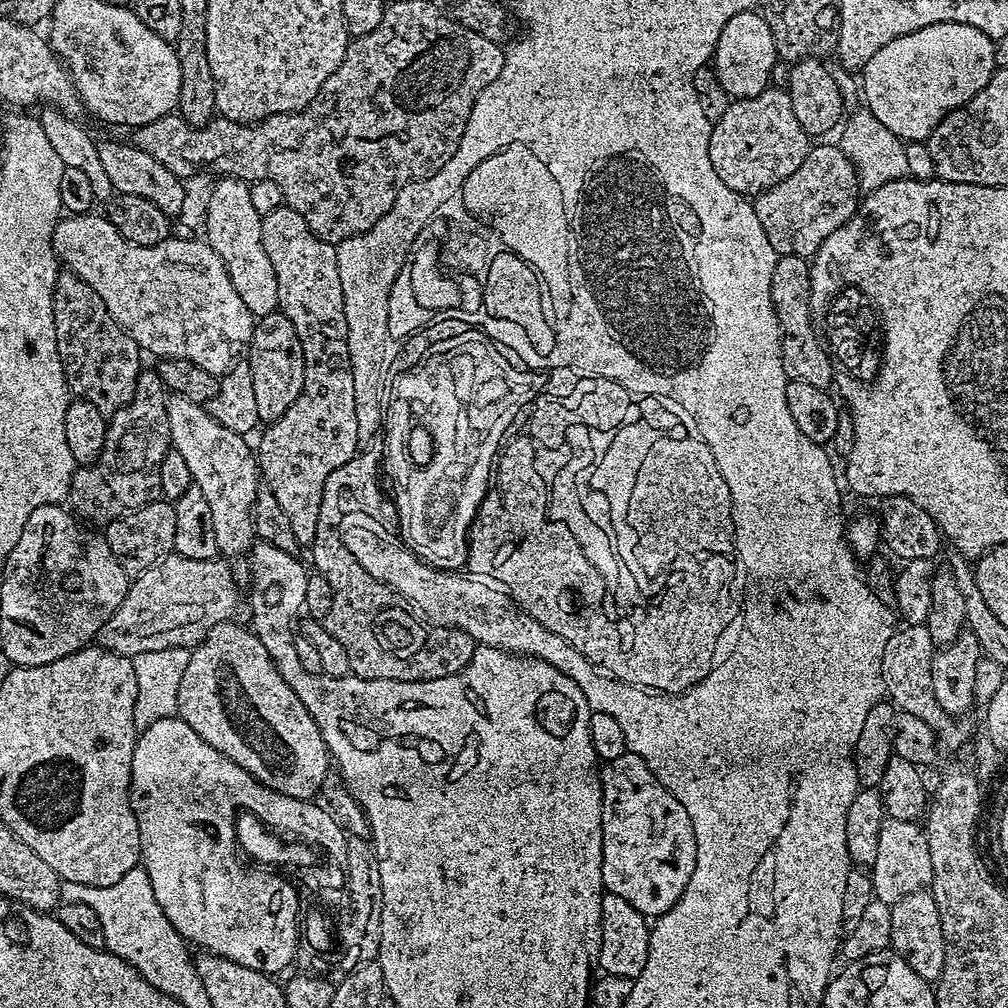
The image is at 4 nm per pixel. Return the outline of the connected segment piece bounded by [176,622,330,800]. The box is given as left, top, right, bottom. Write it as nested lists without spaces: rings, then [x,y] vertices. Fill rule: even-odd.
[[[227,622],[214,626],[203,643],[191,649],[192,657],[190,662],[186,662],[186,674],[182,674],[182,683],[178,685],[176,711],[180,719],[186,722],[186,726],[190,726],[190,730],[194,730],[194,734],[198,734],[198,738],[202,738],[202,742],[210,742],[210,746],[214,746],[214,750],[226,754],[226,758],[230,758],[242,770],[246,770],[258,782],[262,782],[262,786],[266,786],[278,794],[286,794],[290,798],[298,798],[299,800],[312,800],[319,797],[324,787],[324,781],[329,779],[330,776],[330,757],[326,742],[322,738],[314,718],[310,718],[306,706],[302,706],[302,698],[298,698],[298,694],[294,694],[294,690],[290,690],[290,686],[286,686],[282,674],[278,674],[266,646],[262,646],[262,642],[256,637],[251,627],[244,625],[243,628],[242,625],[234,623]]]

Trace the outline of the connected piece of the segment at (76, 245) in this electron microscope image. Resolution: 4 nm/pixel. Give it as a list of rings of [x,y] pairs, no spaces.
[[[65,215],[57,220],[52,235],[52,248],[57,261],[82,282],[86,282],[106,302],[106,310],[134,338],[145,353],[165,360],[189,360],[202,370],[210,370],[217,378],[224,375],[247,349],[252,337],[254,317],[246,310],[246,302],[238,298],[230,274],[218,254],[203,239],[176,240],[169,238],[154,246],[132,244],[108,221],[107,215]]]

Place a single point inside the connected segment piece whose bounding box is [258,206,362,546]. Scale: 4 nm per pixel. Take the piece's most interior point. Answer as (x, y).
(297, 452)

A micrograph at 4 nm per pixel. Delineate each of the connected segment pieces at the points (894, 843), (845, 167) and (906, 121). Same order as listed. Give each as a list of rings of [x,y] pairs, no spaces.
[[[885,819],[882,826],[882,834],[878,836],[878,858],[870,865],[872,881],[874,882],[875,899],[894,905],[906,894],[927,889],[932,882],[932,867],[930,866],[930,846],[928,845],[928,836],[923,827],[914,820],[894,820]]]
[[[820,142],[817,146],[809,147],[806,154],[806,162],[802,162],[802,166],[798,166],[798,170],[794,170],[794,174],[790,174],[786,178],[782,178],[782,182],[778,182],[774,187],[767,188],[766,191],[755,197],[754,207],[758,214],[758,222],[762,222],[762,230],[766,230],[766,238],[770,238],[770,246],[774,246],[777,257],[782,256],[802,256],[811,258],[815,256],[816,251],[822,246],[822,242],[826,242],[826,238],[830,238],[830,234],[834,234],[834,230],[838,230],[838,226],[842,226],[854,213],[862,199],[862,189],[860,179],[856,176],[856,167],[850,162],[850,158],[846,158],[846,154],[835,143],[824,144],[828,142]]]
[[[938,22],[934,26],[922,26],[922,30],[914,30],[914,34],[902,34],[902,38],[894,38],[894,42],[886,42],[870,62],[862,69],[864,76],[864,100],[863,103],[894,134],[899,140],[905,142],[924,142],[928,135],[954,110],[958,110],[990,78],[996,73],[996,45],[982,30],[974,26],[966,26],[962,22]]]

